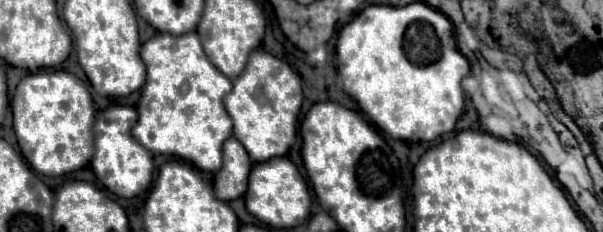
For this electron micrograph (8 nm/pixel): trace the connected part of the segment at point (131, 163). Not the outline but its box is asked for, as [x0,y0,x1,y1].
[93,106,154,198]

